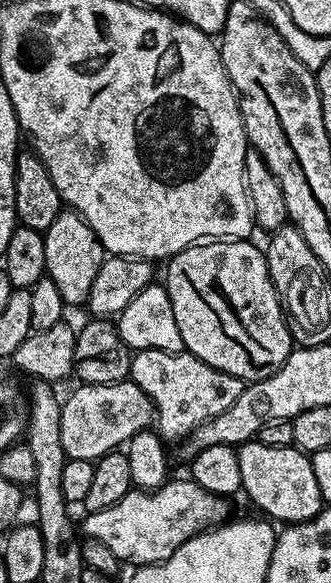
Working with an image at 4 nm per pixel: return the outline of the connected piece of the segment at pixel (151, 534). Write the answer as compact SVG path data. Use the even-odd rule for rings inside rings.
M189 479L174 480L149 491L131 488L120 503L104 507L104 511L86 513L80 521L81 532L104 543L122 563L131 561L131 566L141 567L167 561L188 539L223 524L231 516L231 502L227 498L212 495L212 491L204 491L204 487Z

